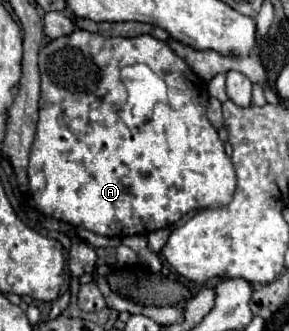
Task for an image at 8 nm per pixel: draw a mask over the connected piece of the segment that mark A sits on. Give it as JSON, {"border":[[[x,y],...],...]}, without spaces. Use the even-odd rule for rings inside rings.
{"border":[[[74,29],[72,35],[64,35],[58,37],[54,41],[50,41],[42,53],[40,53],[40,75],[42,75],[42,99],[40,99],[40,119],[38,119],[38,127],[36,127],[36,139],[32,145],[32,153],[30,153],[30,167],[28,167],[28,179],[30,179],[30,195],[32,195],[32,203],[42,209],[42,213],[46,213],[48,217],[60,219],[60,221],[68,221],[74,223],[82,229],[94,231],[98,235],[106,235],[106,237],[128,237],[128,235],[148,235],[156,229],[168,227],[170,223],[178,221],[180,215],[188,215],[190,211],[198,211],[198,209],[220,209],[224,205],[228,205],[228,201],[232,201],[234,191],[236,191],[236,171],[232,165],[232,159],[226,157],[224,151],[224,143],[218,137],[218,131],[210,125],[208,117],[206,117],[206,105],[208,105],[208,89],[206,83],[192,73],[190,65],[178,57],[164,41],[152,37],[152,35],[138,35],[138,37],[104,37],[100,33],[88,33],[84,29]],[[144,63],[148,65],[156,75],[160,75],[166,85],[168,85],[168,101],[166,105],[162,105],[162,115],[152,115],[150,121],[146,121],[144,125],[140,125],[138,131],[130,131],[124,121],[120,123],[120,115],[116,117],[116,109],[110,103],[110,89],[116,87],[122,79],[120,79],[120,69],[126,65],[138,65]]]}

